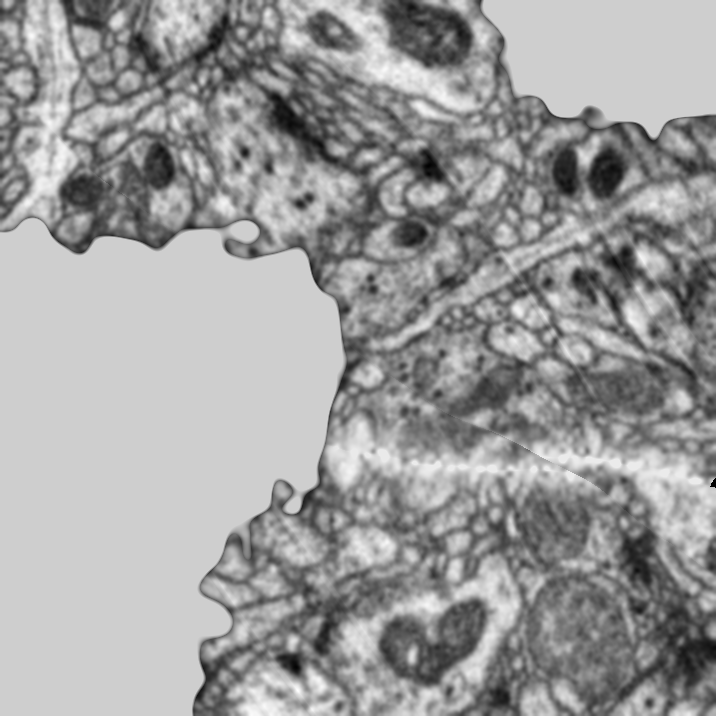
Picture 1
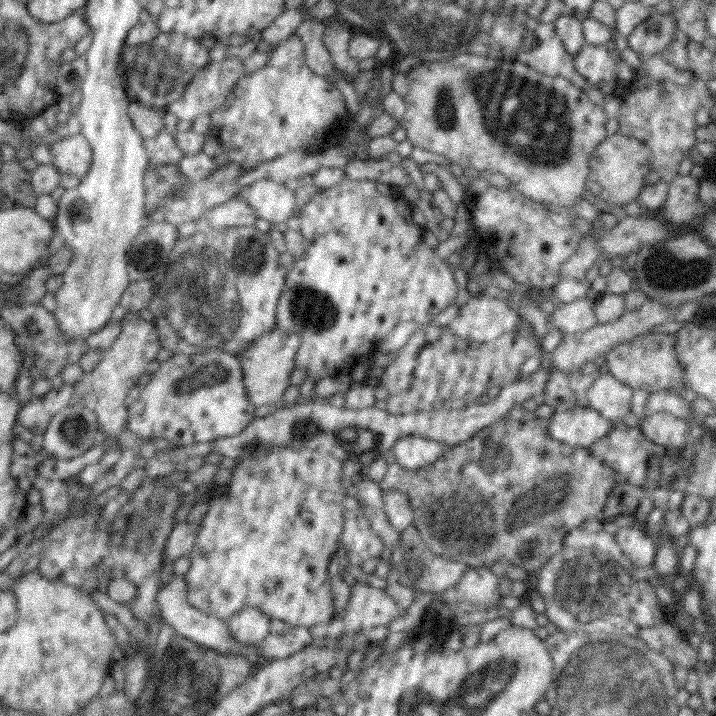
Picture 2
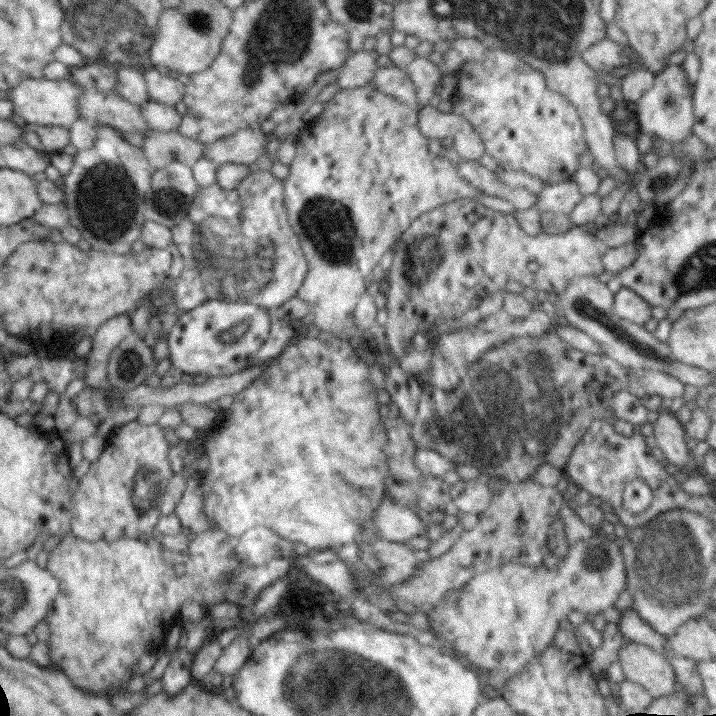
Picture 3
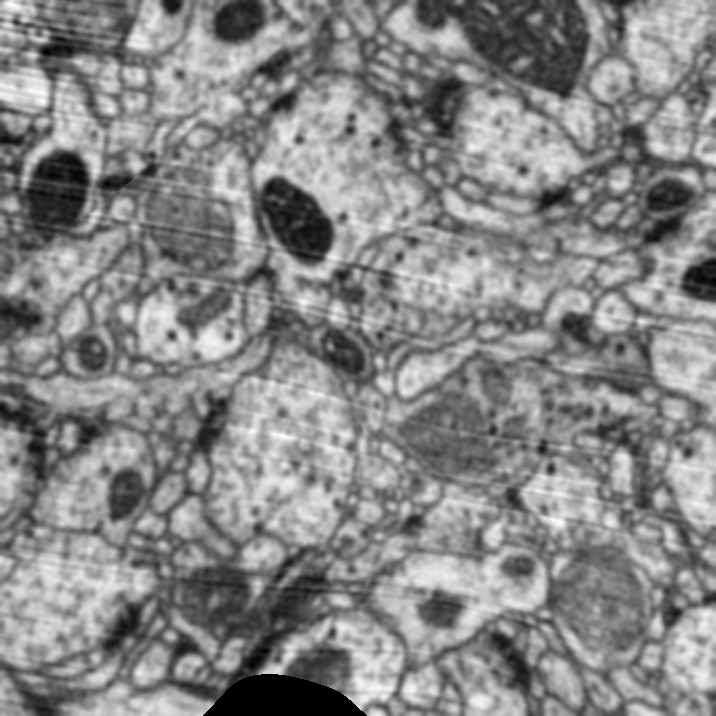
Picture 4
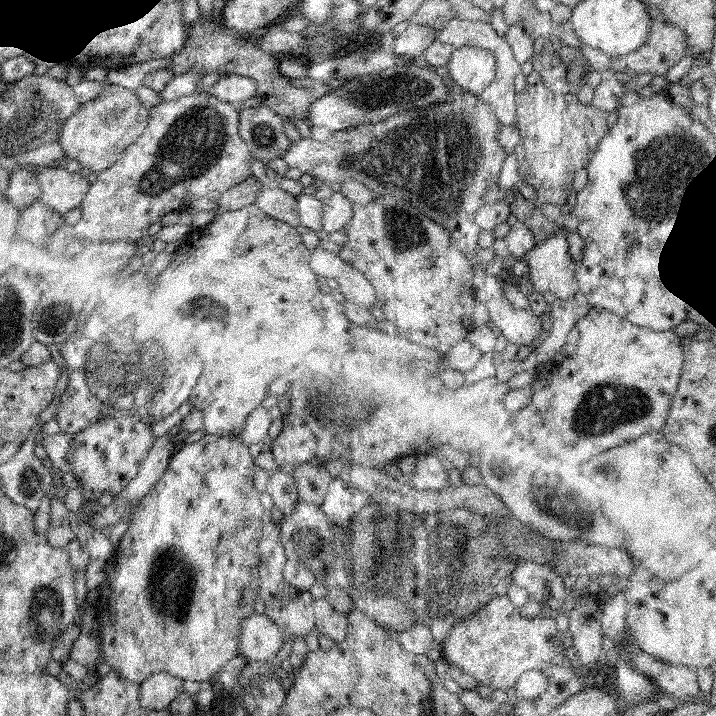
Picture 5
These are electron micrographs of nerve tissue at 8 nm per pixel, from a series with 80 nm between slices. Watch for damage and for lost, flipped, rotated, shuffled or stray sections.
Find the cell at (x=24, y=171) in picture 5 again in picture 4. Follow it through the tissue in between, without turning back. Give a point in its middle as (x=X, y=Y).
(x=109, y=79)

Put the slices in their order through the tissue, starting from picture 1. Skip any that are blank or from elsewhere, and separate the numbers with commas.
1, 2, 4, 3, 5

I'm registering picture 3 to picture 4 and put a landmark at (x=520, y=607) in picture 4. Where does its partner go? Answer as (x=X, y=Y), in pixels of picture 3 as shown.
(x=593, y=602)

